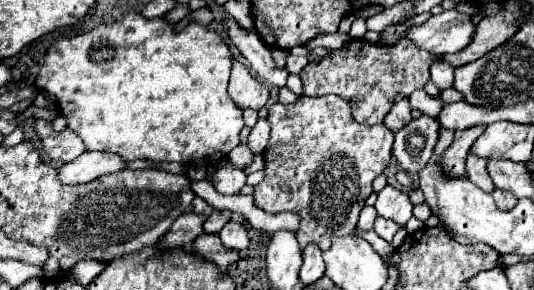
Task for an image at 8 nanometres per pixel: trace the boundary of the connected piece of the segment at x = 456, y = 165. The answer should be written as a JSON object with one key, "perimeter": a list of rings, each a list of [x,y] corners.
{"perimeter":[[[469,127],[467,131],[455,131],[455,139],[451,147],[441,157],[441,165],[447,171],[447,175],[465,175],[465,157],[471,149],[471,143],[485,131],[485,127]]]}

